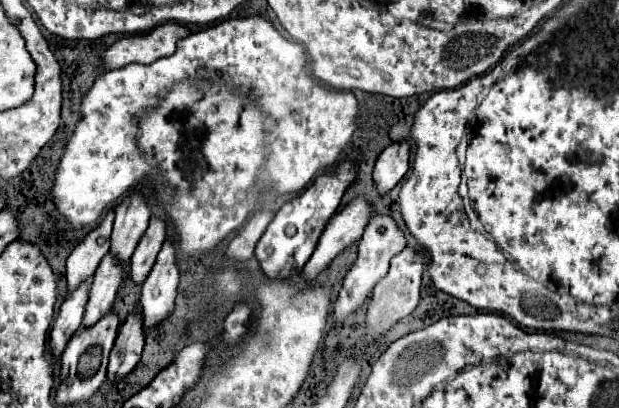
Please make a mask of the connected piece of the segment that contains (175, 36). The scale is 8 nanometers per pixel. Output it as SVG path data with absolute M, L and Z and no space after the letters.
M167 22L157 28L153 28L149 34L137 34L119 38L113 46L109 46L101 60L107 70L115 70L121 66L127 66L131 62L139 64L151 64L157 58L171 56L177 50L177 42L185 38L189 32L185 26Z

